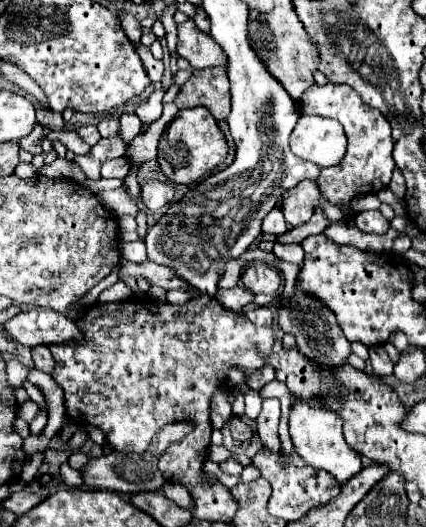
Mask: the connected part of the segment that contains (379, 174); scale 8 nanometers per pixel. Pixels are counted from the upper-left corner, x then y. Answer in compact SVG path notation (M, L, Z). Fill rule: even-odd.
M313 85L309 87L301 101L301 111L307 115L321 115L321 117L333 117L345 127L345 135L349 139L347 155L345 159L329 169L321 169L321 175L317 179L321 195L337 203L345 209L345 217L351 217L353 211L349 209L349 201L357 195L377 193L389 185L391 173L395 169L395 161L391 157L393 151L393 139L391 139L391 125L381 115L381 111L365 105L357 91L349 89L349 85Z

